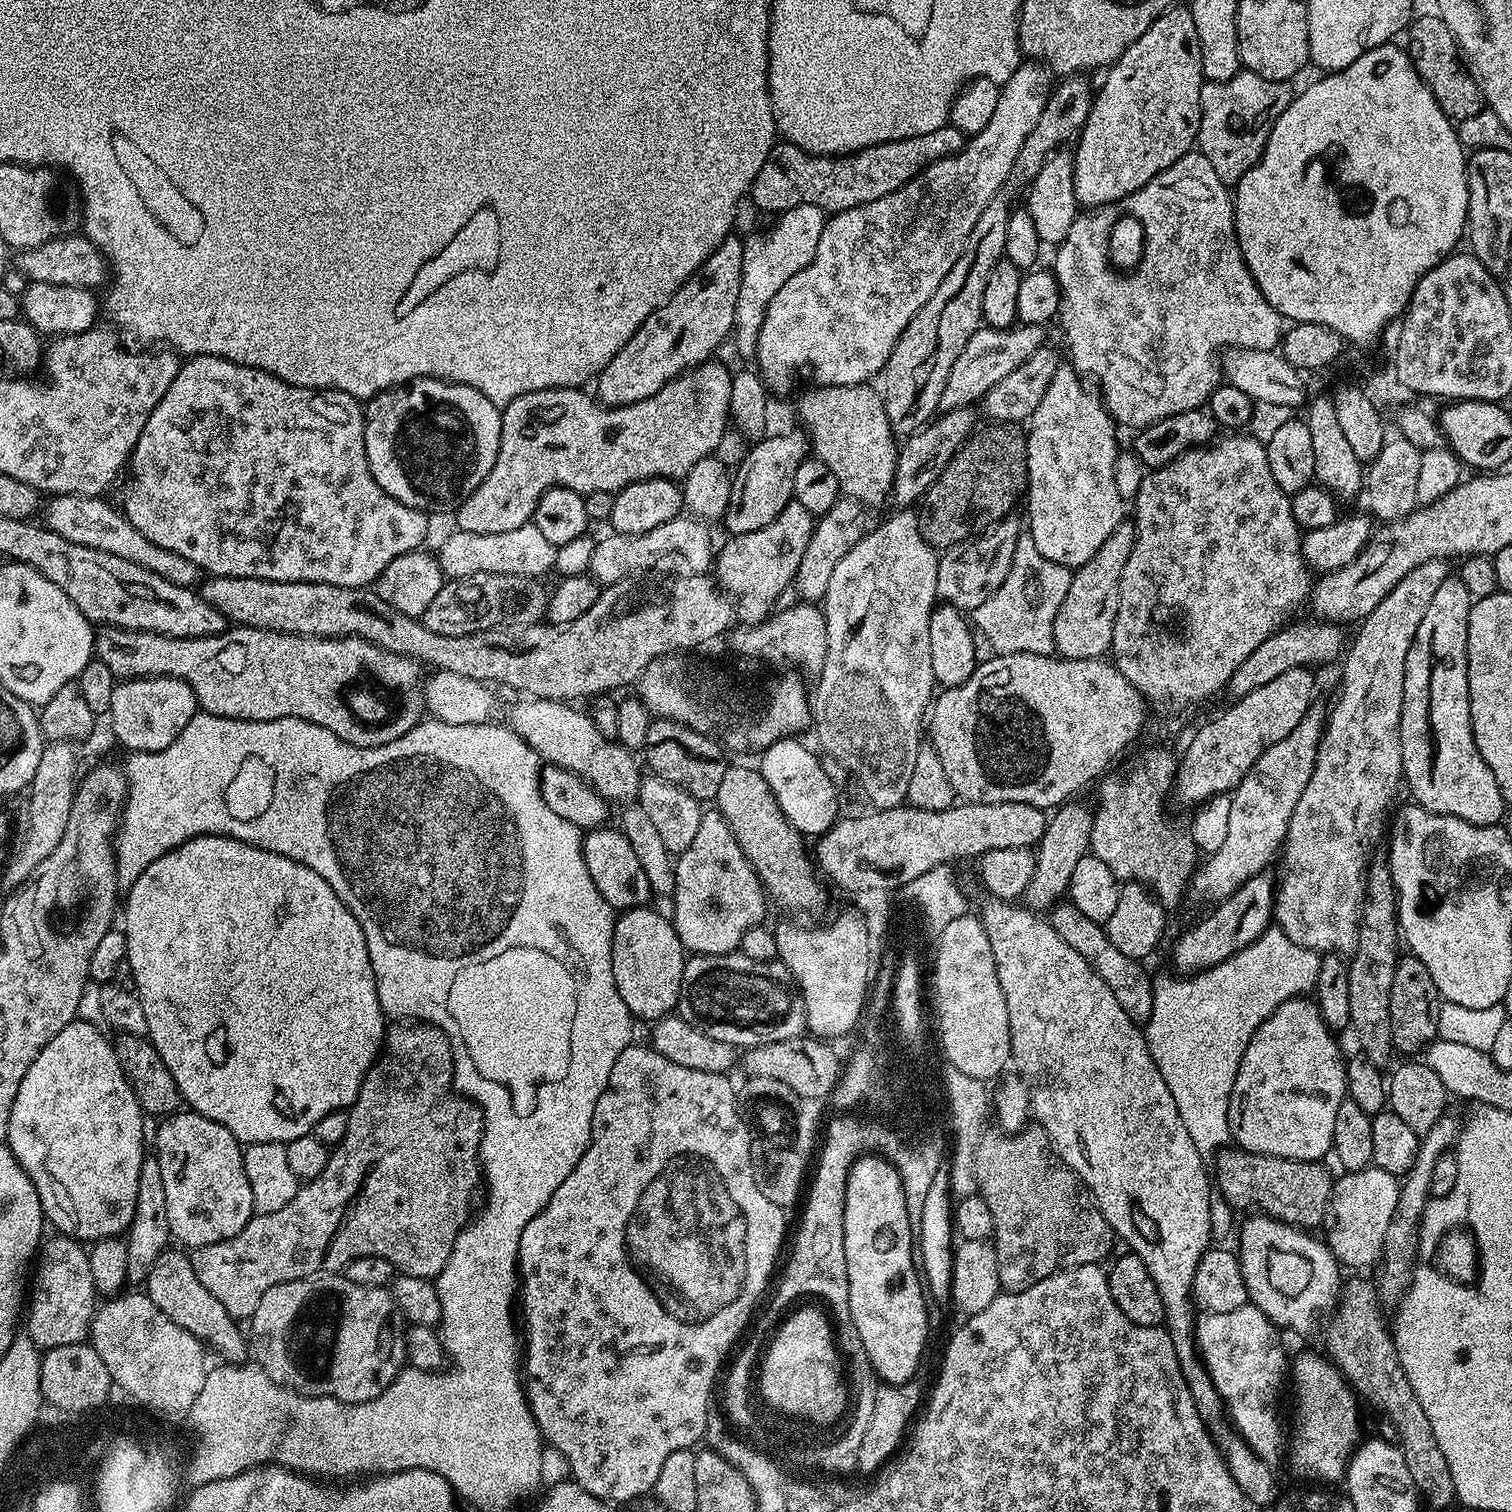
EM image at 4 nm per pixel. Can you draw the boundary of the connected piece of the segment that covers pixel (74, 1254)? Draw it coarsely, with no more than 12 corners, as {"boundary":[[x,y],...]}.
{"boundary":[[50,1236],[30,1280],[40,1350],[85,1343],[98,1307],[88,1248]]}

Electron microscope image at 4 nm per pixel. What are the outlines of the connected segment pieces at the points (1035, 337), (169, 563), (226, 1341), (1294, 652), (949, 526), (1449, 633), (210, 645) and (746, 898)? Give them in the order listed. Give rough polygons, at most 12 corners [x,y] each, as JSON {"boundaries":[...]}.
{"boundaries":[[[1039,324],[979,328],[939,407],[975,405],[1045,347]],[[52,496],[50,530],[183,588],[201,569],[159,548],[107,499]],[[164,1251],[146,1295],[223,1363],[250,1340],[194,1274],[189,1253]],[[1289,623],[1266,638],[1226,689],[1250,694],[1285,670],[1328,664],[1345,629]],[[1020,424],[977,427],[918,501],[937,550],[1013,515]],[[1459,578],[1406,654],[1400,749],[1411,799],[1500,824],[1506,805],[1470,722]],[[104,626],[117,678],[297,716],[359,748],[426,716],[422,664],[357,636]],[[721,812],[675,857],[685,953],[737,951],[766,893]]]}

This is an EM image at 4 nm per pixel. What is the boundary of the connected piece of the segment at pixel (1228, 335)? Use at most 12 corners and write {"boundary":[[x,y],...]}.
{"boundary":[[1198,150],[1114,212],[1050,265],[1071,367],[1117,425],[1203,409],[1225,350],[1282,317]]}

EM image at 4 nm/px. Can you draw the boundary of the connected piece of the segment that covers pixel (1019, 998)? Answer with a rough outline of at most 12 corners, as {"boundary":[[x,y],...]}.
{"boundary":[[985,899],[1014,1071],[1142,1258],[1207,1427],[1210,1172],[1145,1033],[1027,906]]}

